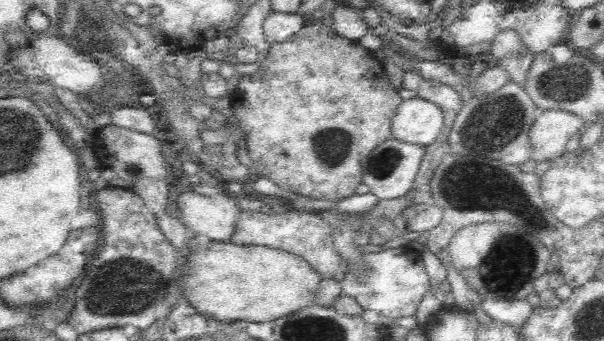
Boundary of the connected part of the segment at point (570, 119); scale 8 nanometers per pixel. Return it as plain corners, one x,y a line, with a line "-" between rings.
543,110
530,127
532,165
541,161
552,161
564,155
565,145
573,135
581,133
584,120
578,115
564,110

